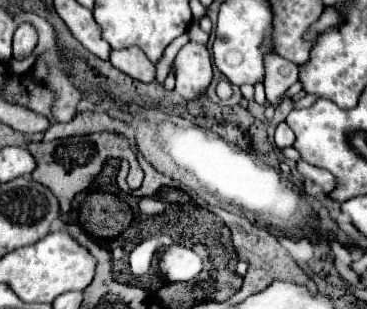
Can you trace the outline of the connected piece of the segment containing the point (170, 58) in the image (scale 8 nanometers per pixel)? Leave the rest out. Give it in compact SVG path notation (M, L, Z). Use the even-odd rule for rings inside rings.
M181 35L166 47L161 60L156 65L156 81L159 81L159 83L165 81L165 77L167 77L170 71L170 67L173 64L178 51L189 41L188 35Z

